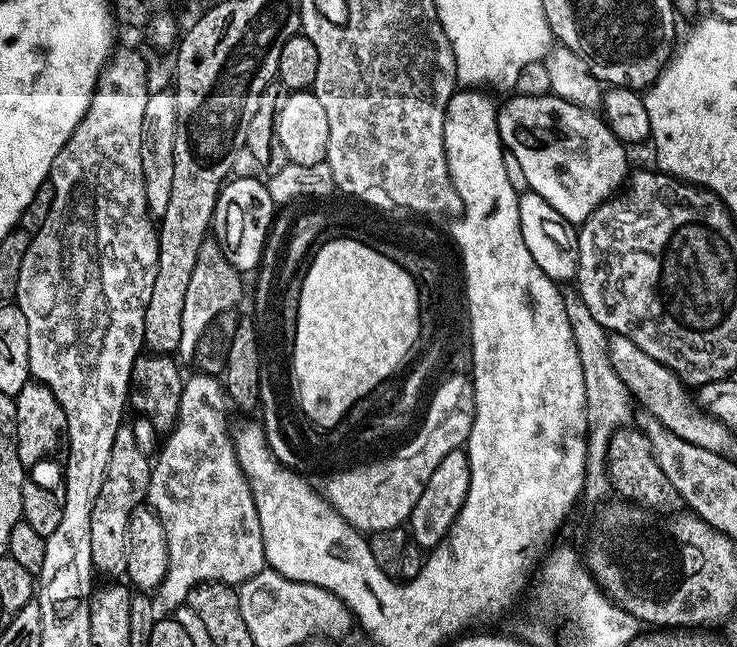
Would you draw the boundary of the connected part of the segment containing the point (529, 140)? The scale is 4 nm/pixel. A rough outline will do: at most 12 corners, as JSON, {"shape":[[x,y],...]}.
{"shape":[[516,94],[496,114],[529,189],[573,226],[629,179],[595,111]]}

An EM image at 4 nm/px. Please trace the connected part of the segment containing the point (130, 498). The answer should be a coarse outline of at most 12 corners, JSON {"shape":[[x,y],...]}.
{"shape":[[121,426],[90,510],[92,567],[128,574],[130,514],[153,461]]}

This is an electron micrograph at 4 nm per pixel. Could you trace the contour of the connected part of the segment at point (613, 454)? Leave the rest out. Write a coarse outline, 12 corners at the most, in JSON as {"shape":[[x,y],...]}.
{"shape":[[637,427],[610,438],[607,474],[621,501],[657,514],[681,507]]}

